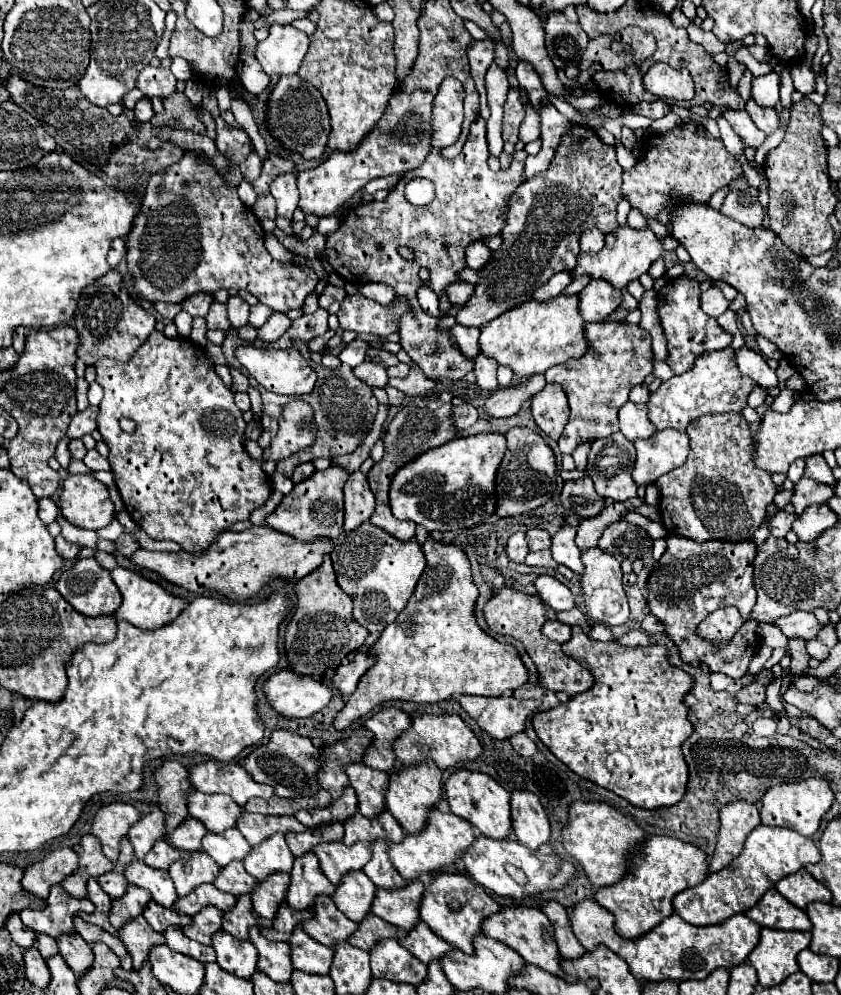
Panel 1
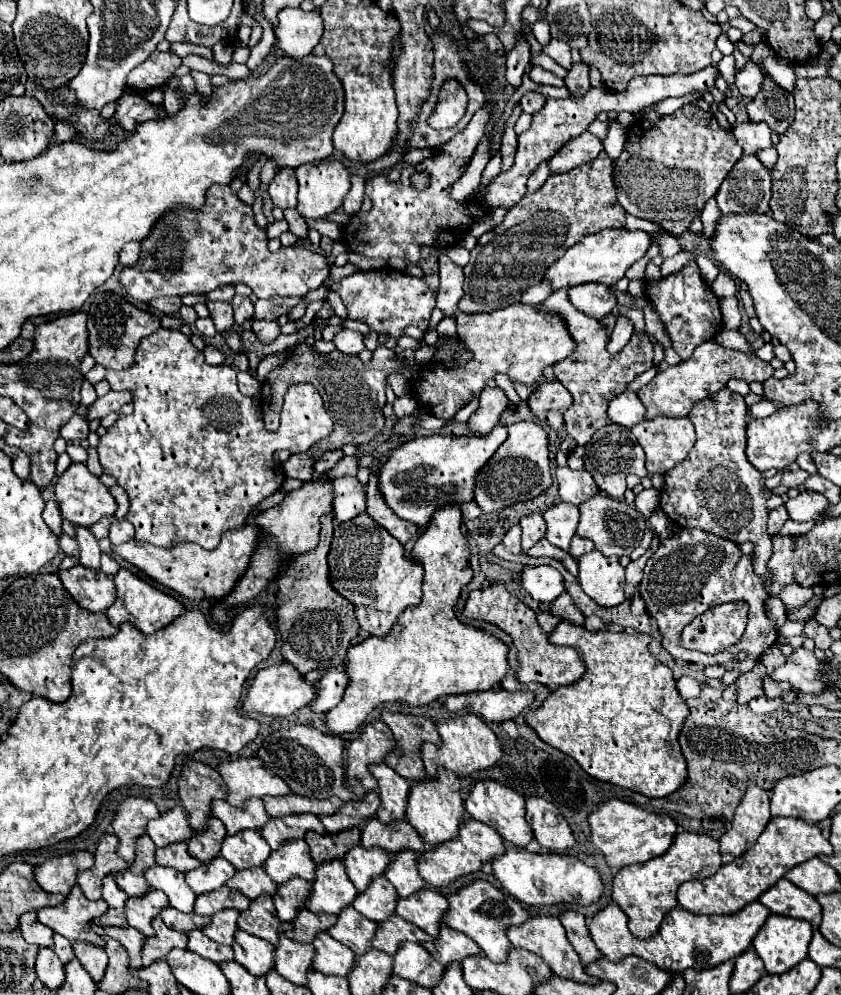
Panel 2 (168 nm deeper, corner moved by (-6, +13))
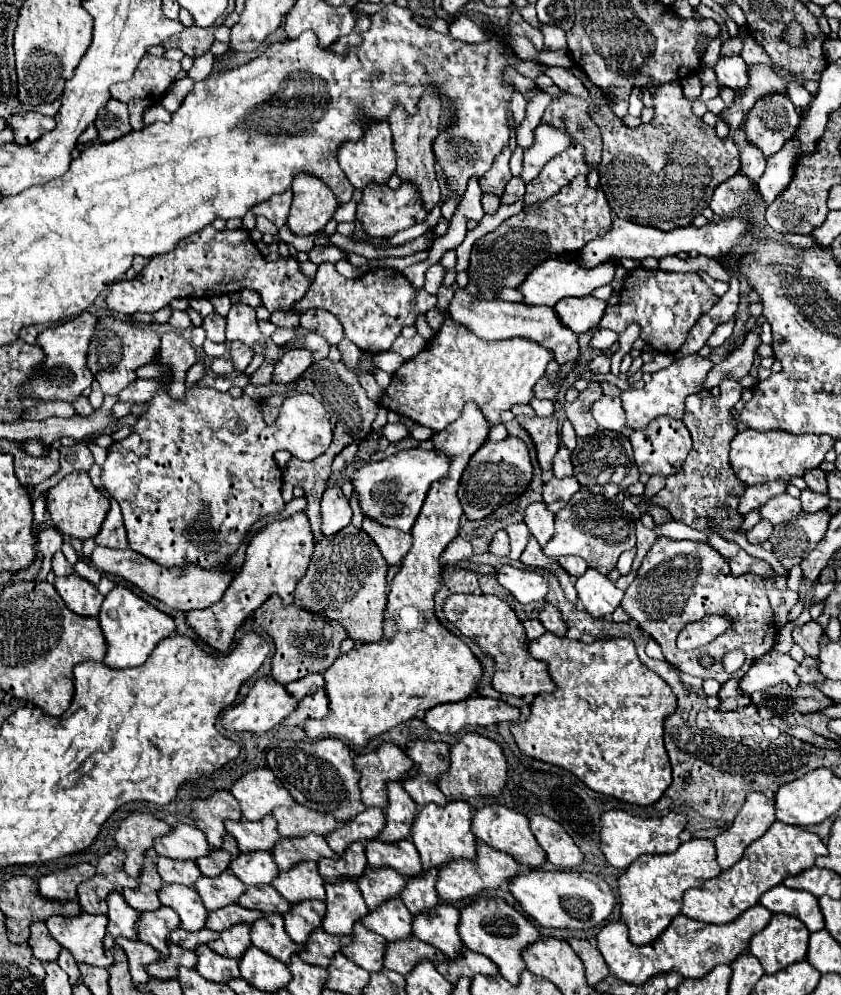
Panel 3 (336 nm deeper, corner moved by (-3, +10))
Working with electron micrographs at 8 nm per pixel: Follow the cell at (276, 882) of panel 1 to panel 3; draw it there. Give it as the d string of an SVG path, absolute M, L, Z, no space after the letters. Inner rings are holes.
M309 901L309 903L297 903L289 915L285 915L285 929L289 931L289 937L305 945L309 941L309 935L321 927L321 921L325 917L325 903L321 901Z

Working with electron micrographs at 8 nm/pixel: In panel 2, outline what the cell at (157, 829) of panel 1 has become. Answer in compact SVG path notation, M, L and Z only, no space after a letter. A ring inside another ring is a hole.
M176 806L168 812L162 812L158 818L152 818L146 826L146 834L160 848L172 842L184 842L188 836L192 836L192 828L188 826L184 808Z

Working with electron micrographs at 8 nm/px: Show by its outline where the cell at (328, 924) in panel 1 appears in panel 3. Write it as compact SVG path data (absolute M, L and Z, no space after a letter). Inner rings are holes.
M361 923L353 929L353 943L343 947L343 955L351 959L355 965L363 967L369 973L377 973L383 969L383 957L385 957L387 941L381 939L381 935L367 931Z

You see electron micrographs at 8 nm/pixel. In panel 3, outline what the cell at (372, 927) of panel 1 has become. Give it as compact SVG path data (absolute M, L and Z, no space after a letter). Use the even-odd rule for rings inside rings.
M417 937L405 939L405 943L389 943L385 953L385 967L401 975L409 975L421 961L447 961L447 957Z

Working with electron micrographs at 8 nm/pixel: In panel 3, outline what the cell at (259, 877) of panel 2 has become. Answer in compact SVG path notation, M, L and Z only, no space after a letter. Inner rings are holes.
M269 885L269 887L249 887L245 895L237 901L245 909L257 909L261 913L289 913L291 905Z

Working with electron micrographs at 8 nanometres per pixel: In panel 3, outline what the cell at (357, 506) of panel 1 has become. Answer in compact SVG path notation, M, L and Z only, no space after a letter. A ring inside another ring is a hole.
M329 485L321 497L321 533L335 535L351 523L351 507L337 485Z

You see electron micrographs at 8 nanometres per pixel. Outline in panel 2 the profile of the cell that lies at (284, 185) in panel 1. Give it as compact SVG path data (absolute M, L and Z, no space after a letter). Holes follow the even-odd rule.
M280 168L274 180L268 184L270 198L274 206L278 208L294 208L296 206L296 192L298 192L298 180L294 174L294 168Z

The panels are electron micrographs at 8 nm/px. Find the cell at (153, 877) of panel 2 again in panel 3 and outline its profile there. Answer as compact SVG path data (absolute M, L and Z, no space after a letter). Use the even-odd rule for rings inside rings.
M165 883L159 891L159 899L165 907L171 907L181 917L181 927L185 927L185 931L201 931L205 927L209 911L193 887Z

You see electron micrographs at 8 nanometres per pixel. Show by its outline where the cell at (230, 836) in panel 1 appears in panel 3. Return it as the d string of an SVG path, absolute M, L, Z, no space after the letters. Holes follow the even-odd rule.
M265 851L257 855L239 855L231 863L231 871L249 887L271 885L273 879L279 875L279 869L273 863L273 857L265 855Z

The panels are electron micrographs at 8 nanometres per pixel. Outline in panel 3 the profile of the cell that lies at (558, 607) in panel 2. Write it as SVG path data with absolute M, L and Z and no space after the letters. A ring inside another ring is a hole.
M545 605L543 607L543 611L539 613L539 619L541 619L541 625L549 631L549 633L553 633L553 635L557 635L557 637L565 637L565 633L567 633L567 625L561 621L561 613L559 613L559 609L555 607L555 605Z

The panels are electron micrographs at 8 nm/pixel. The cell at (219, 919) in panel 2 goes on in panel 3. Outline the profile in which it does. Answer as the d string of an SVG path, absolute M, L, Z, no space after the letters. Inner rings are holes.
M241 923L241 927L231 927L229 931L221 933L217 941L209 943L209 947L223 957L241 959L251 947L251 927L245 923Z

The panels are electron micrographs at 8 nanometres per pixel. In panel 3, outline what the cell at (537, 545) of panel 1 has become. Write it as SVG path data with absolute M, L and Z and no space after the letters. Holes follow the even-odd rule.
M515 523L515 525L509 525L505 531L507 531L509 543L511 543L509 559L511 559L511 561L517 561L517 559L521 557L521 551L523 551L525 545L527 545L529 529L525 529L525 523Z

